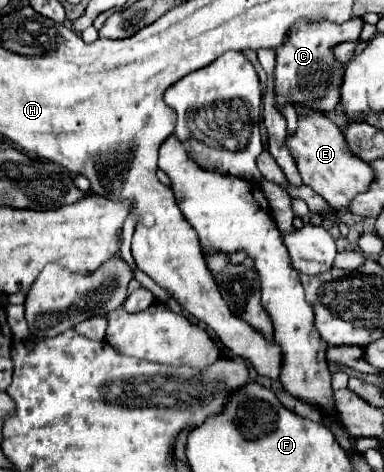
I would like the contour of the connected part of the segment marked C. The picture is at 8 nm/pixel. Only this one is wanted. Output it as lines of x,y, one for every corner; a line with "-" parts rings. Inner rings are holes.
352,18
344,24
332,22
302,22
292,26
292,34
280,50
276,50
276,70
274,82
276,92
290,100
292,104
302,104
308,110
322,110
330,112
340,100
340,86
342,86
342,64
334,60
330,48
340,42
356,42
362,32
362,18

